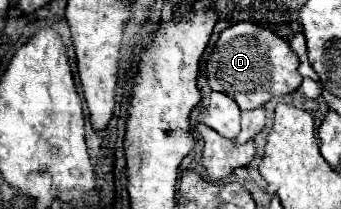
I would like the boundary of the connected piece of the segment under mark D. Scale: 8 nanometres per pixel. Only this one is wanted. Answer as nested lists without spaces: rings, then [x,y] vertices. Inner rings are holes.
[[[245,21],[235,23],[221,31],[205,63],[207,85],[213,91],[221,91],[225,95],[233,93],[233,89],[251,93],[251,97],[231,97],[241,111],[257,109],[273,97],[295,91],[303,81],[303,77],[297,73],[297,67],[299,67],[299,59],[291,51],[285,39],[277,37],[275,33],[255,23],[245,23]],[[253,85],[259,85],[259,91],[253,91]]]

